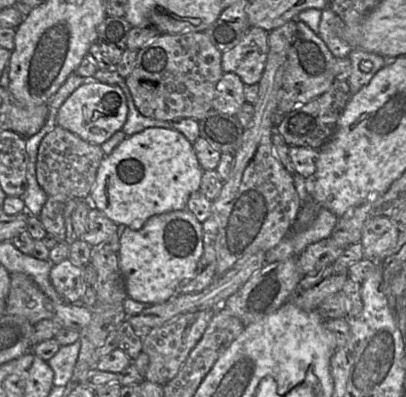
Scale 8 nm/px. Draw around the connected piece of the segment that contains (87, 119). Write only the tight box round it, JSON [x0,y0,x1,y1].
[56,82,127,145]

